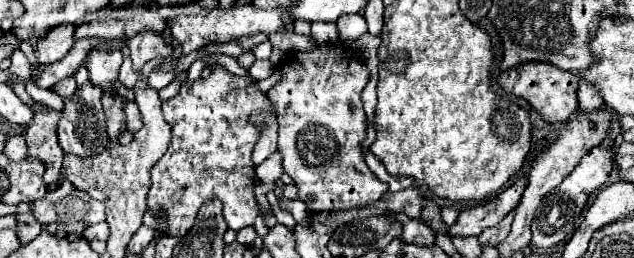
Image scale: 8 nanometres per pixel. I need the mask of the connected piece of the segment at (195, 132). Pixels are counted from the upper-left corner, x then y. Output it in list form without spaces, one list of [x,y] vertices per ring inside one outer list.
[[[214,67],[210,77],[206,79],[196,79],[194,83],[186,81],[176,97],[162,103],[164,119],[172,127],[172,141],[166,155],[152,167],[152,185],[146,195],[146,201],[148,201],[146,205],[148,205],[148,211],[152,211],[154,215],[158,215],[160,209],[164,211],[168,235],[178,235],[178,237],[186,235],[188,227],[194,223],[194,215],[198,213],[200,205],[212,199],[220,199],[224,203],[224,219],[230,229],[238,231],[246,225],[254,225],[258,203],[254,195],[256,165],[252,163],[252,149],[260,133],[248,121],[248,115],[260,109],[274,109],[274,107],[268,101],[268,97],[254,87],[254,79],[250,75],[236,77],[228,73],[224,67]]]

